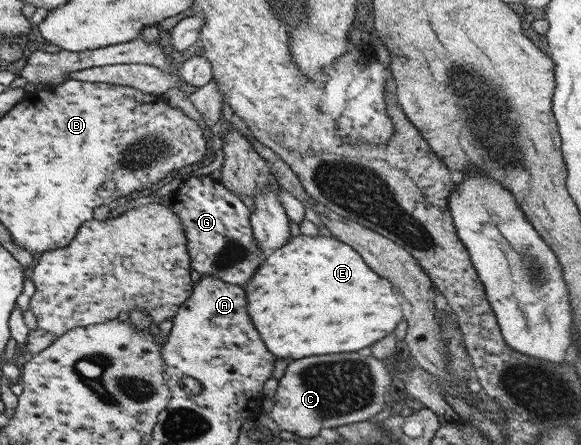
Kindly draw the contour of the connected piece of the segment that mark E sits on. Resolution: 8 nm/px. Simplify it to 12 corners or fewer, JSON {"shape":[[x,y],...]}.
{"shape":[[300,234],[244,287],[275,360],[395,332],[399,294],[353,248]]}

